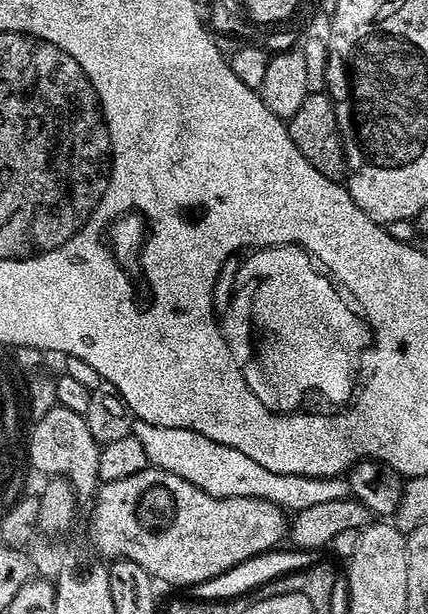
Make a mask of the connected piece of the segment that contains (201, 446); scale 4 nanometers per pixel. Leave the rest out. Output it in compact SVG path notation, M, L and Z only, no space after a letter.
M137 419L131 434L137 438L139 445L143 445L151 467L175 473L175 477L191 481L195 489L203 489L203 493L216 499L255 497L284 507L286 512L296 513L311 509L311 505L319 505L323 501L343 501L351 495L348 478L320 479L291 473L271 473L271 469L263 469L263 465L247 457L247 453L239 453L239 449L231 449L231 445L219 445L219 441L211 441L211 437L203 437L203 433L195 433L191 429L171 429L167 425L151 425Z

